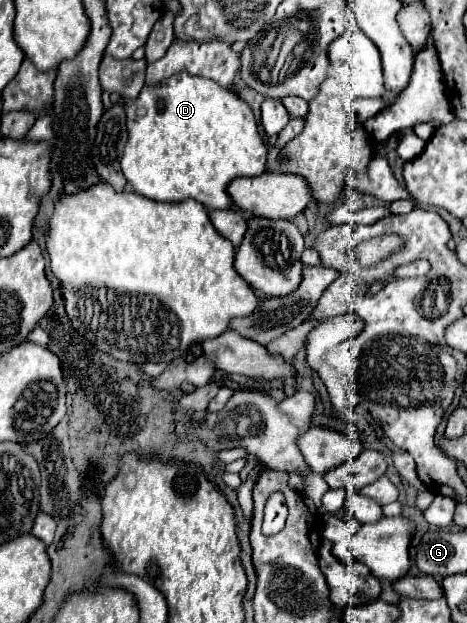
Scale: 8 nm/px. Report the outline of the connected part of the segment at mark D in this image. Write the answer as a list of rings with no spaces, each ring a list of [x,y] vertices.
[[[181,72],[157,84],[145,84],[135,100],[123,98],[123,106],[127,112],[129,138],[121,158],[121,168],[131,188],[145,198],[157,202],[181,202],[193,198],[205,208],[227,210],[231,204],[227,194],[229,182],[237,176],[259,176],[265,172],[267,148],[257,132],[251,106],[215,80]]]

